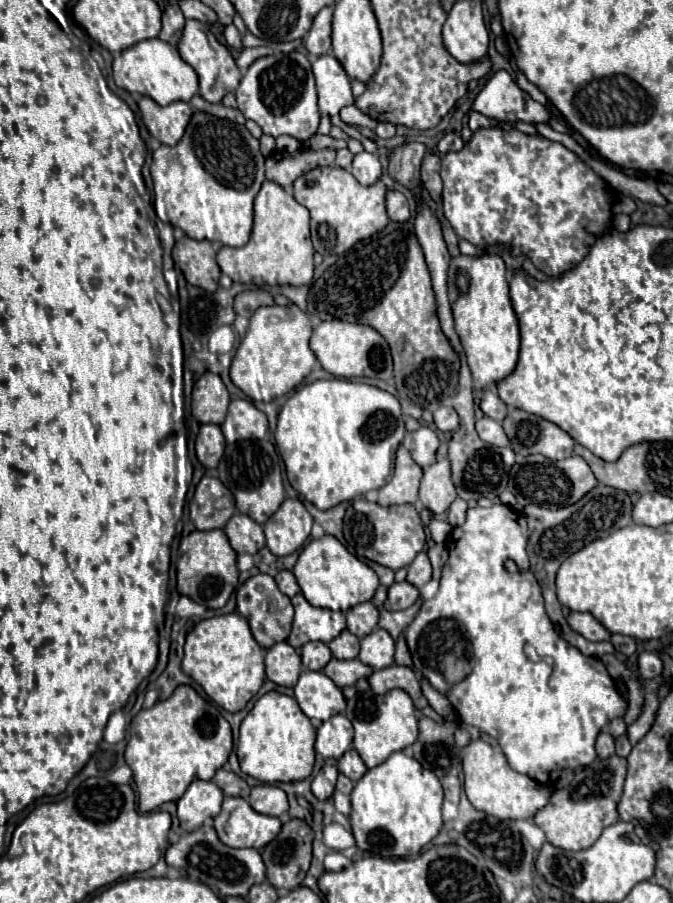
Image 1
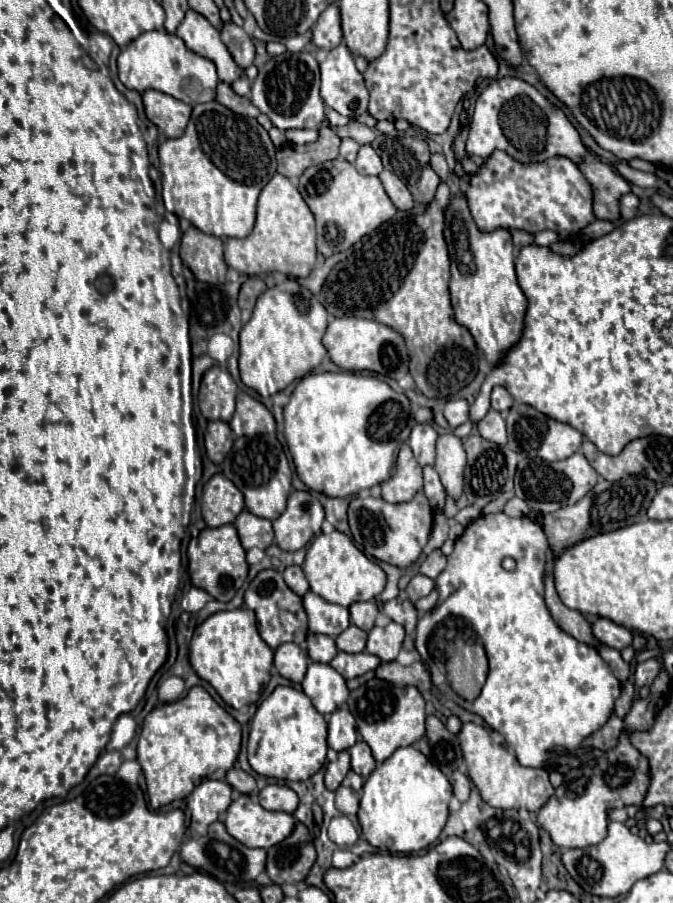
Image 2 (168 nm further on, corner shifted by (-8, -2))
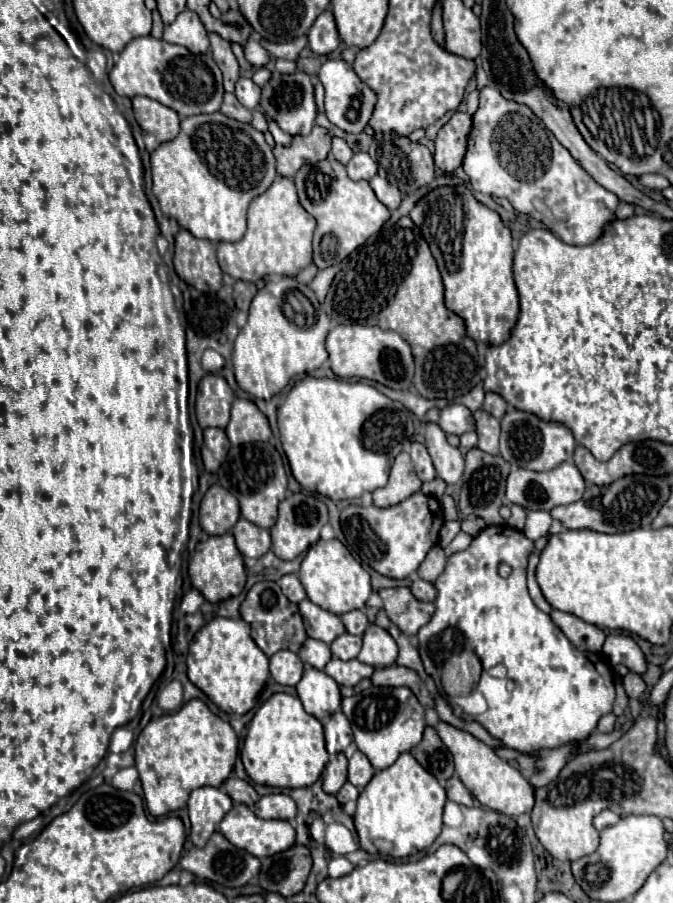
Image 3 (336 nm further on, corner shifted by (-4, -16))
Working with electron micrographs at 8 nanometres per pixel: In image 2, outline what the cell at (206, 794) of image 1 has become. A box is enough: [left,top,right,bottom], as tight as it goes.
[187,780,233,836]

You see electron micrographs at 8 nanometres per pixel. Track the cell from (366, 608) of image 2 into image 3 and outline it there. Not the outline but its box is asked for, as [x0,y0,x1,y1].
[341,610,369,636]

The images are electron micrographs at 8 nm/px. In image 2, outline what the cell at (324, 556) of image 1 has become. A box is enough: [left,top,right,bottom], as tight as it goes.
[303,532,385,606]

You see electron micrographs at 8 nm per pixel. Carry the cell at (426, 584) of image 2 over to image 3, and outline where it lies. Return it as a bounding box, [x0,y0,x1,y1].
[411,580,435,602]

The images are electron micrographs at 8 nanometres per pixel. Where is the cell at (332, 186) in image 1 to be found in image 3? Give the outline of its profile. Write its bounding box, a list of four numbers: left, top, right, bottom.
[295,156,389,270]

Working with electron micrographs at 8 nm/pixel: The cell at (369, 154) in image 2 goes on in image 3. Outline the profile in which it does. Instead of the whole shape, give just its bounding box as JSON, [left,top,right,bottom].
[347,152,377,180]

